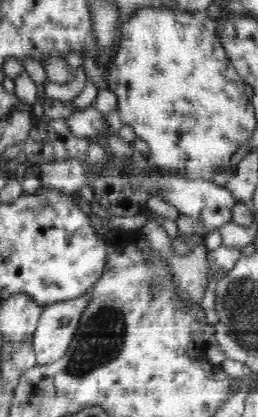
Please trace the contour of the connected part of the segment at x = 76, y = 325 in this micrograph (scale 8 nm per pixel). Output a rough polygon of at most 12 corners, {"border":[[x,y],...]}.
{"border":[[83,294],[43,307],[32,339],[38,365],[66,353],[80,328]]}

